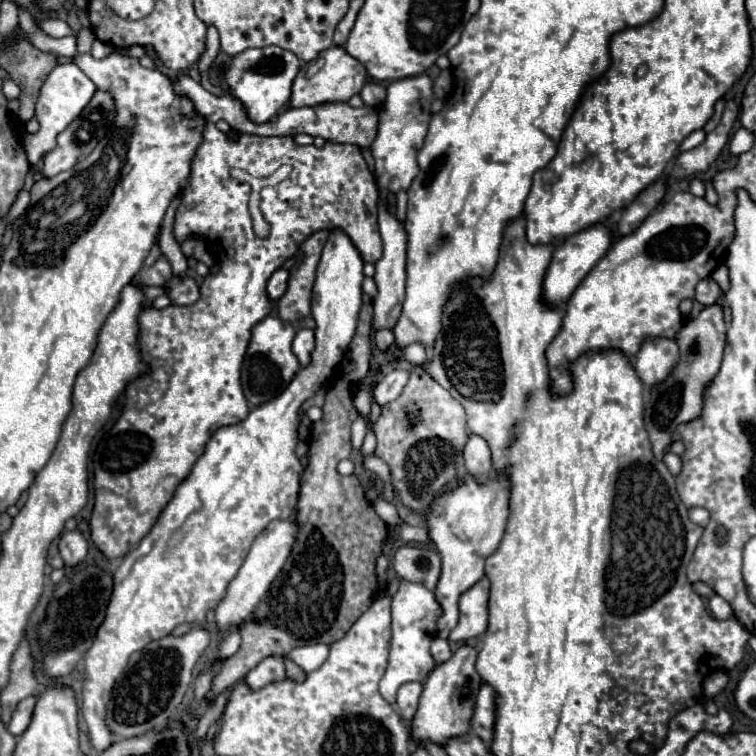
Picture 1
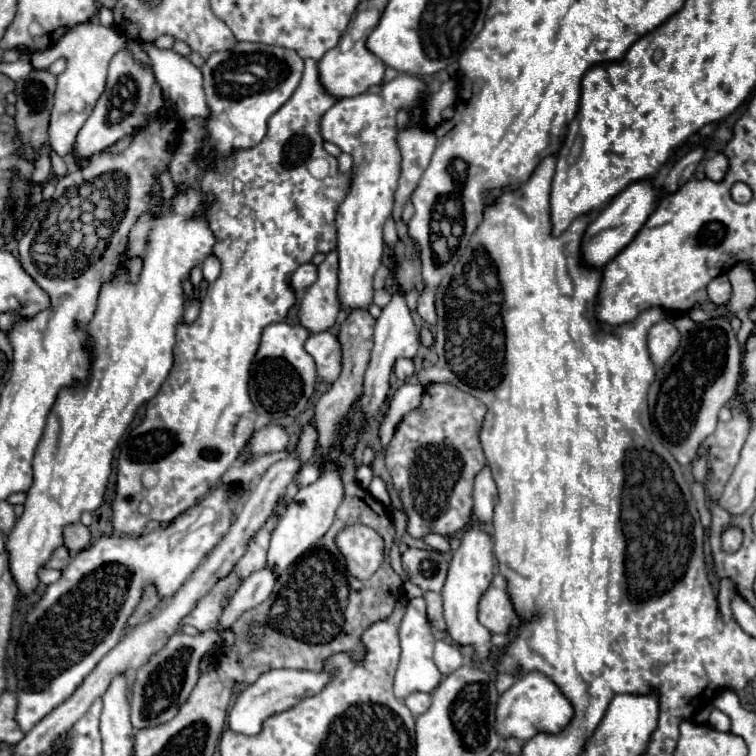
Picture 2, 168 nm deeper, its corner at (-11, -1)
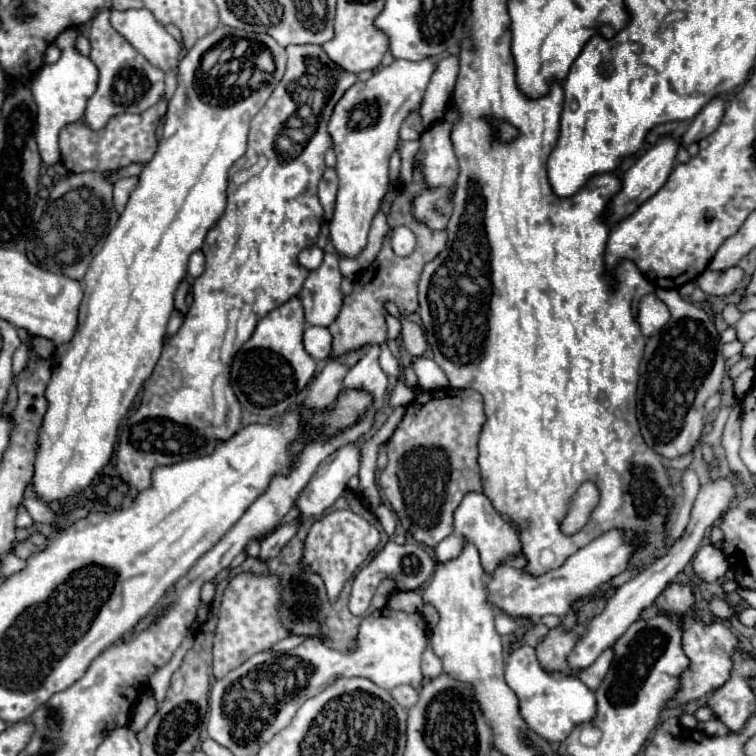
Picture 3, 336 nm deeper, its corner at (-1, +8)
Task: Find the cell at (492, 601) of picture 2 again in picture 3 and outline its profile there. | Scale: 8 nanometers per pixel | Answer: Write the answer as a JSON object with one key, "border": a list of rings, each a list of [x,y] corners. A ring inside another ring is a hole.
{"border":[[[610,530],[602,534],[600,538],[592,540],[588,546],[580,548],[576,554],[572,554],[564,566],[558,570],[550,570],[544,576],[530,576],[518,568],[510,566],[498,566],[490,576],[486,584],[488,600],[490,604],[510,618],[540,618],[546,614],[564,616],[572,610],[572,602],[588,596],[602,584],[610,582],[614,576],[626,570],[628,558],[632,554],[634,546],[626,544],[620,530]]]}

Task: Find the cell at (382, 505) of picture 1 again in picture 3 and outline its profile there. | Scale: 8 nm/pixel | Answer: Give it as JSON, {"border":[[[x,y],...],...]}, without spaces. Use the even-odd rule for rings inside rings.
{"border":[[[468,492],[464,496],[464,500],[460,502],[460,506],[454,512],[454,532],[436,546],[436,558],[440,562],[446,562],[446,560],[458,556],[460,550],[464,548],[464,544],[468,544],[468,542],[472,542],[478,548],[486,574],[494,572],[494,568],[498,566],[500,560],[510,558],[510,556],[520,556],[520,540],[514,534],[514,528],[492,508],[492,504],[484,496],[484,492]]]}

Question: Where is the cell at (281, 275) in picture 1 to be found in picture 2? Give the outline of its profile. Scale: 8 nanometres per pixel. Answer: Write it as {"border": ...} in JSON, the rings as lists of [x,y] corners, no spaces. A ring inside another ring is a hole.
{"border":[[[304,263],[300,265],[294,275],[292,275],[292,287],[296,293],[302,293],[304,289],[308,289],[314,281],[318,279],[318,267],[314,263]]]}

